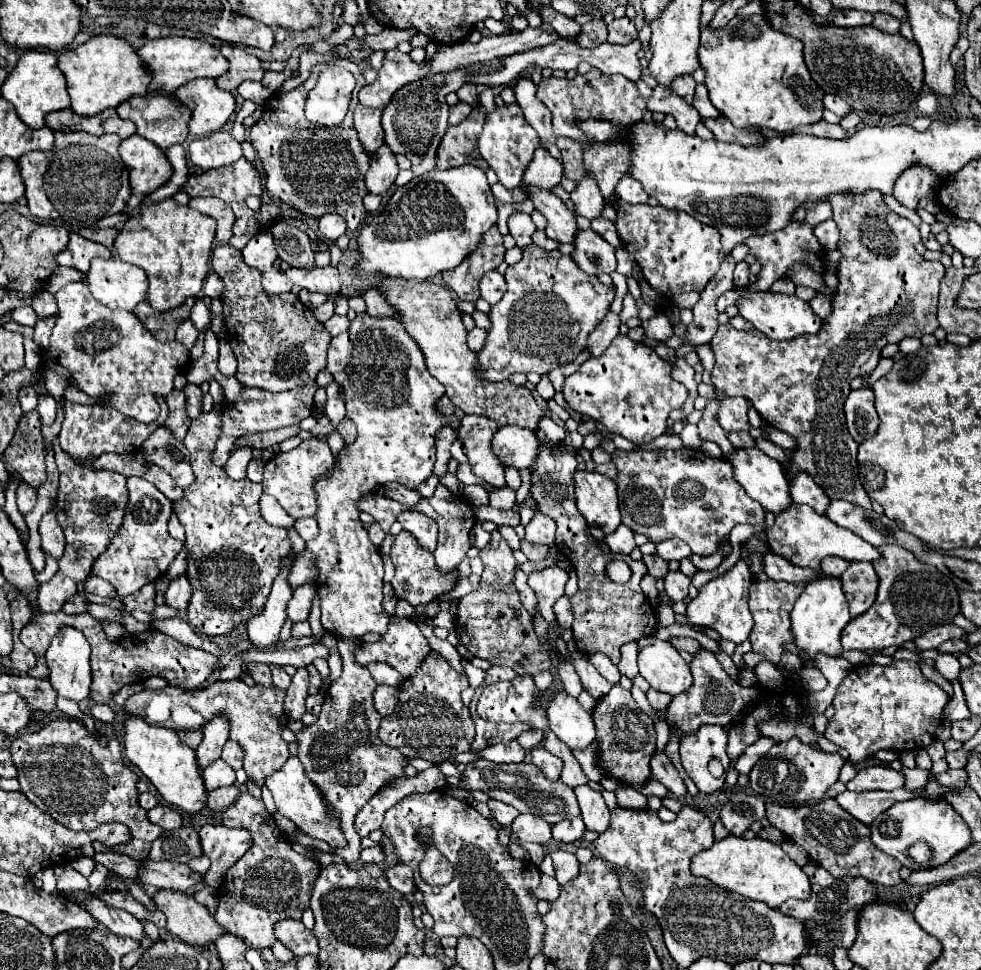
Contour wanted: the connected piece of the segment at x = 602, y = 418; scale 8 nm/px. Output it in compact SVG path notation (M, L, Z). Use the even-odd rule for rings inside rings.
M617 335L603 355L587 359L573 375L563 383L563 397L571 409L603 423L611 433L621 435L633 443L649 443L667 431L667 417L673 409L683 409L689 391L683 383L671 379L671 365L661 359L645 343L635 343L627 335Z

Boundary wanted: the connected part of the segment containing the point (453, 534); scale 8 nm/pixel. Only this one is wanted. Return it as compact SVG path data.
M437 485L433 497L419 501L417 511L425 513L427 517L431 517L439 525L439 545L435 551L435 565L437 565L439 573L443 573L443 575L451 573L465 559L465 555L471 547L469 545L469 531L475 525L471 503L461 495L453 495L445 485Z

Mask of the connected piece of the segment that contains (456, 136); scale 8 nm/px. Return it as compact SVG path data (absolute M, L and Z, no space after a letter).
M473 109L473 113L455 127L449 127L437 147L437 169L459 167L465 163L487 169L485 161L477 151L477 139L481 135L481 125L485 123L485 111Z

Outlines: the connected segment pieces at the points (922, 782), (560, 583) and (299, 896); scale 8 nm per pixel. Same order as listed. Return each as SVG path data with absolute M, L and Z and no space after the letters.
M903 767L901 773L905 775L905 789L909 789L909 791L923 793L925 785L931 781L931 771L929 769L919 769L919 767L907 769L907 767Z
M547 567L541 571L535 571L529 575L529 587L535 591L539 599L539 611L541 617L549 623L555 625L557 617L553 613L553 605L559 597L563 597L563 589L567 583L569 575L561 567Z
M241 793L237 801L223 813L223 825L249 829L253 845L227 871L219 889L219 907L215 919L229 933L233 931L237 937L245 937L245 943L255 949L271 947L277 941L273 935L273 925L277 921L301 919L303 911L309 907L313 883L321 871L319 863L295 853L285 837L271 833L269 819L273 819L273 815L267 813L263 801L251 797L249 793Z

